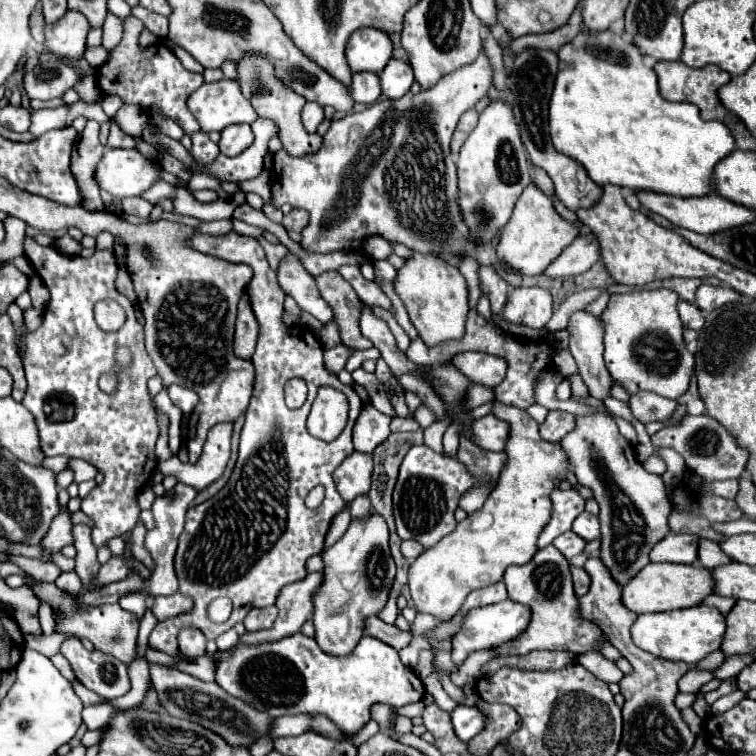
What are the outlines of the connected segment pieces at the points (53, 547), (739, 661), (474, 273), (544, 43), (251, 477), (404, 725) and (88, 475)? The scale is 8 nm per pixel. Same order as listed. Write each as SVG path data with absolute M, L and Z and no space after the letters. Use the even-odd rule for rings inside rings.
M60 506L60 514L52 520L52 526L50 526L48 534L40 542L40 546L44 550L44 556L40 558L42 562L50 562L50 556L54 552L62 550L64 546L73 544L72 526L74 524L70 520L70 512Z
M744 654L744 656L730 656L724 660L724 664L720 668L714 670L714 678L718 680L728 680L734 678L736 674L740 674L740 670L744 670L744 666L750 666L754 662L752 656Z
M463 256L458 263L459 270L467 282L469 290L469 306L475 309L482 294L478 276L478 262L471 256Z
M582 2L572 12L572 16L566 22L566 26L556 28L550 34L542 34L542 36L532 36L532 34L530 36L520 36L520 38L516 38L516 40L510 42L510 52L516 54L518 50L524 50L524 48L546 48L546 50L558 52L562 44L570 42L578 34L580 22L582 22Z
M194 232L186 240L186 246L226 262L244 262L254 270L246 294L260 326L254 354L264 356L254 362L254 392L246 410L236 468L228 484L214 498L190 508L186 514L186 528L176 552L176 574L180 592L194 598L194 608L188 614L158 622L150 634L150 646L170 656L178 652L176 636L182 628L200 628L208 640L216 640L236 622L242 622L252 608L274 604L282 586L306 576L306 560L322 552L332 518L346 508L346 502L334 486L332 472L354 452L352 426L362 410L358 394L350 386L340 384L338 376L324 368L324 348L316 334L304 326L284 326L284 292L256 238L236 232L222 236ZM290 378L302 378L308 386L308 400L298 410L288 410L284 404L284 384ZM320 384L340 384L340 391L350 402L348 426L334 442L322 442L306 430L306 416ZM314 486L326 488L324 502L318 510L310 510L304 504L304 498ZM218 596L232 600L232 616L224 624L208 624L208 602Z
M397 716L396 731L394 734L390 734L390 737L393 740L398 740L399 735L410 733L412 731L412 728L413 724L411 719L404 716Z
M78 458L70 460L70 470L74 472L74 482L76 484L80 484L84 480L94 480L94 476L96 476L96 468L92 464L84 462L84 460L78 460Z

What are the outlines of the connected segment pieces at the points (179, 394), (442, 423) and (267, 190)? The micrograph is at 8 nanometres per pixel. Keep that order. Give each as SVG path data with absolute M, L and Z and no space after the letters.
M170 386L168 388L168 394L170 394L170 400L184 412L184 414L190 414L194 410L194 406L198 404L198 394L188 390L188 388L182 388L182 386Z
M446 410L440 420L436 420L430 428L424 430L424 444L430 446L436 454L444 454L444 450L442 450L442 434L444 434L446 426L450 426L452 416L454 414L450 414L450 410Z
M263 170L256 178L239 182L240 190L258 194L266 204L271 203L270 171Z

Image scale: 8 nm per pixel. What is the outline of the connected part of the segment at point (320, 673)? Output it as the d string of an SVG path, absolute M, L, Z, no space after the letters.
M294 634L270 644L240 646L218 654L216 682L228 694L266 710L272 718L286 714L324 714L342 732L354 734L370 720L370 708L378 702L402 708L424 696L422 680L406 668L398 652L388 644L364 636L346 658L324 654L314 638Z

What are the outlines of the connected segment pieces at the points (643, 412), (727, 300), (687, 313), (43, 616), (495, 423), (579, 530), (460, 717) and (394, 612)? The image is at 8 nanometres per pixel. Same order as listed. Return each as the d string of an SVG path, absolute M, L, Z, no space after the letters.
M638 392L630 398L630 404L632 404L632 414L638 422L642 424L648 424L648 422L666 422L678 402L676 400L668 400L668 398L662 398L654 392Z
M702 284L698 290L696 290L696 300L694 304L702 310L702 312L714 312L726 304L732 304L732 302L738 302L740 300L740 294L728 286L708 286L708 284Z
M680 300L680 302L678 302L678 314L680 314L680 320L682 320L684 328L696 330L696 332L702 330L702 326L704 326L704 316L702 316L702 312L700 312L694 304Z
M41 602L39 607L39 621L42 628L42 633L51 635L55 633L55 621L53 619L53 611L51 606L46 602Z
M492 414L476 420L470 426L470 438L476 442L476 446L484 450L504 450L504 444L508 440L508 424L494 418Z
M582 512L582 514L576 518L576 522L572 524L572 530L574 530L580 538L584 538L586 542L592 542L594 538L600 536L598 518L592 516L592 514L588 514L588 512Z
M458 706L454 712L454 730L456 736L464 742L468 742L470 738L474 738L476 734L480 734L480 730L484 730L488 718L482 714L480 708L468 708L468 706Z
M392 592L390 594L390 600L388 600L388 604L386 604L386 608L378 614L386 624L394 624L394 620L396 620L396 616L398 616L398 608L396 608L396 598L398 598L398 592Z

